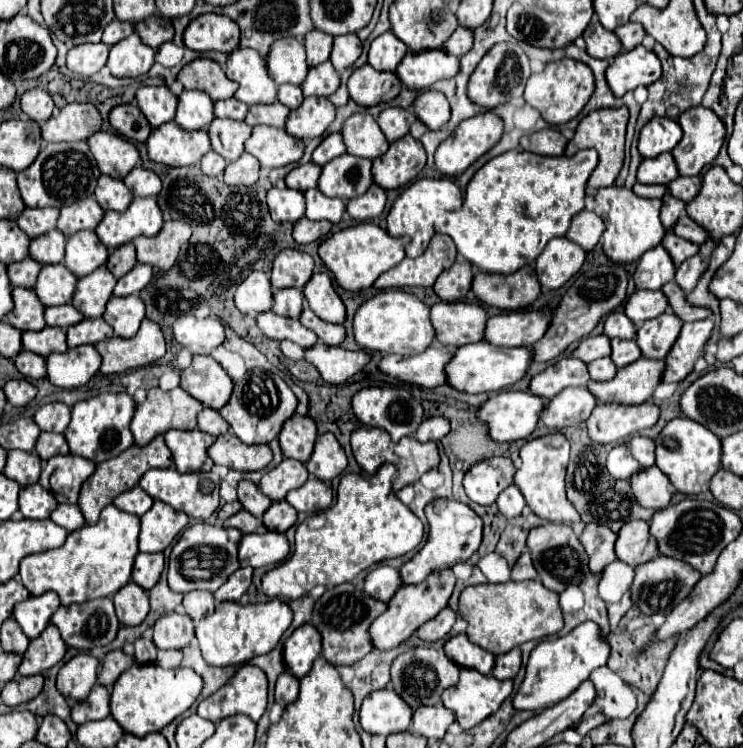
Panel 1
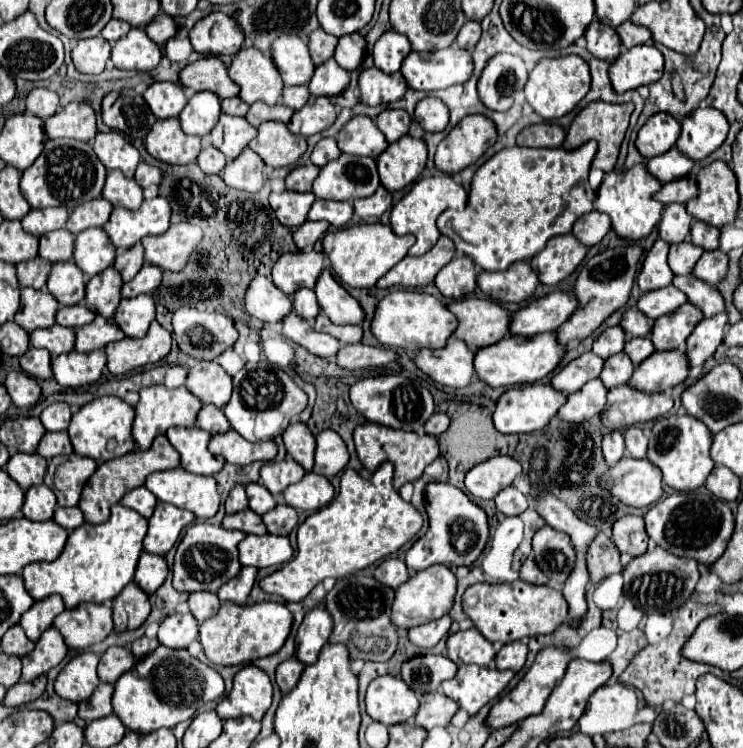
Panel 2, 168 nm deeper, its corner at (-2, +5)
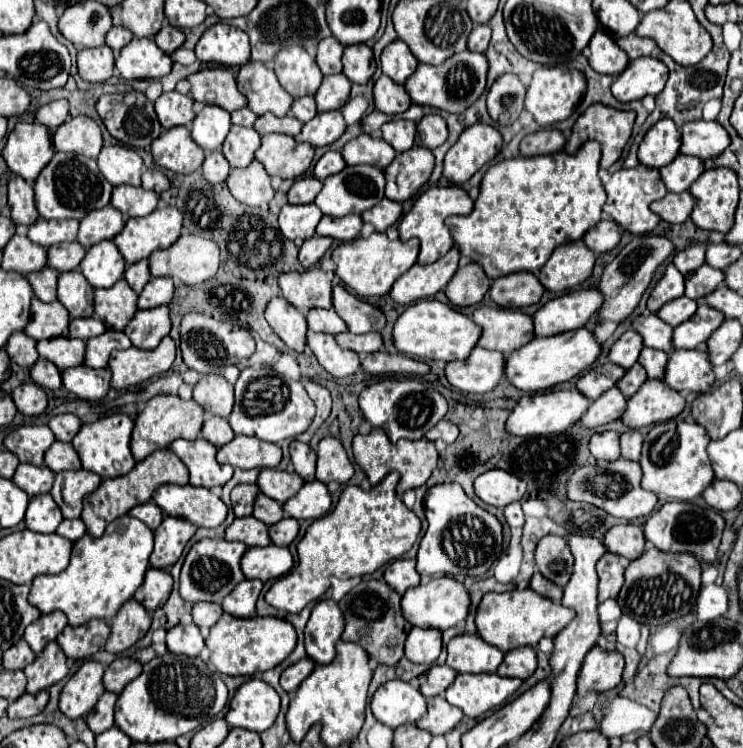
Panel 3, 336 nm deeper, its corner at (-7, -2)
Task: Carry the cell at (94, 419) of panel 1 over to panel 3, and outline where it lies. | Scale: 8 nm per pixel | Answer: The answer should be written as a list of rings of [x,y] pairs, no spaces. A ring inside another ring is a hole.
[[[123,413],[101,417],[95,423],[83,425],[81,431],[75,435],[75,439],[71,441],[75,451],[79,453],[83,469],[97,473],[101,479],[113,479],[129,473],[135,467],[135,459],[129,449],[131,429],[133,429],[133,421]]]

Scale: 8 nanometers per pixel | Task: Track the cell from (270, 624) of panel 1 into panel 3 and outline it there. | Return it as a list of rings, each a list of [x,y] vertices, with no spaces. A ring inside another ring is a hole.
[[[227,613],[211,627],[205,645],[211,651],[211,665],[223,675],[255,675],[273,669],[295,649],[297,633],[293,625],[279,617],[251,617],[239,619]]]

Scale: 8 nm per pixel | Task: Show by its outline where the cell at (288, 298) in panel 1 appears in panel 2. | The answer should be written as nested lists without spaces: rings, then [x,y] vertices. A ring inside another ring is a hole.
[[[300,288],[296,290],[292,296],[292,308],[298,316],[306,318],[306,320],[314,320],[318,314],[318,300],[314,296],[314,290],[308,288]]]

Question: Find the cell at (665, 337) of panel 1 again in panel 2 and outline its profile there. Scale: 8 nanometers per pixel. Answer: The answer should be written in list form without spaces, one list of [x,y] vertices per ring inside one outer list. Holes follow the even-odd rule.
[[[684,302],[672,314],[654,320],[650,340],[656,350],[682,348],[682,344],[686,342],[686,338],[692,334],[692,330],[700,320],[702,320],[702,312],[696,306]]]

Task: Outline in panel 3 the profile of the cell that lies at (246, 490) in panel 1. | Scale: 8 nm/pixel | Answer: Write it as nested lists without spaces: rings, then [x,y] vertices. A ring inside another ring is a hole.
[[[259,493],[257,499],[255,499],[255,511],[253,511],[253,517],[263,521],[265,525],[275,525],[277,521],[281,521],[285,517],[281,505],[273,499],[269,499],[267,495]]]

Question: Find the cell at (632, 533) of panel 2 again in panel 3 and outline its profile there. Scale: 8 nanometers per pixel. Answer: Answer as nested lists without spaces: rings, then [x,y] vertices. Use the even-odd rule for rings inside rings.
[[[633,523],[611,527],[601,541],[605,543],[607,551],[611,551],[615,555],[621,555],[629,561],[637,559],[645,551],[643,531],[641,531],[641,527],[637,527]]]

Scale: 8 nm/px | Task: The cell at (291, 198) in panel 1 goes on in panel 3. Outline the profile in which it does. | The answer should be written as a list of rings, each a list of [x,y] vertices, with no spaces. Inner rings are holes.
[[[315,203],[311,205],[285,205],[279,213],[279,229],[291,241],[307,241],[315,235],[321,211]]]

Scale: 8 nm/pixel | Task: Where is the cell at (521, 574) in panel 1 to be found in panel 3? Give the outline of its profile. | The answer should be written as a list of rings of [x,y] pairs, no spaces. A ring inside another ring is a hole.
[[[535,571],[533,579],[531,579],[531,589],[537,591],[539,595],[555,601],[555,603],[561,603],[561,597],[563,597],[563,589],[555,583],[551,583],[549,579],[545,579],[539,571]]]

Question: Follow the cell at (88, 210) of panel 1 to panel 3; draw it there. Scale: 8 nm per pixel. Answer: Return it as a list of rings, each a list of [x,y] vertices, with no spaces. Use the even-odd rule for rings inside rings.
[[[107,205],[103,209],[97,209],[97,211],[91,211],[89,215],[85,215],[85,219],[81,221],[81,227],[79,227],[77,241],[85,249],[89,249],[99,241],[113,239],[117,233],[121,233],[123,227],[125,227],[123,213],[119,213],[117,209]]]

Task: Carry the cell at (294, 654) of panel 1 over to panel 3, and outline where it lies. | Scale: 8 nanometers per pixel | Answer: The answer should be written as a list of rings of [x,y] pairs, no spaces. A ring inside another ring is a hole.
[[[333,599],[319,601],[305,625],[305,649],[315,663],[331,663],[337,655],[335,643],[345,629],[345,617]]]

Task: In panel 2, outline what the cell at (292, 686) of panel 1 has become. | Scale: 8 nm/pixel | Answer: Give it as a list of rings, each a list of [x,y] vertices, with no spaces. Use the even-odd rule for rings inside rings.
[[[290,658],[278,666],[276,684],[282,690],[282,694],[288,694],[294,688],[294,684],[298,684],[302,670],[304,670],[304,664],[300,664],[300,660],[296,658]]]

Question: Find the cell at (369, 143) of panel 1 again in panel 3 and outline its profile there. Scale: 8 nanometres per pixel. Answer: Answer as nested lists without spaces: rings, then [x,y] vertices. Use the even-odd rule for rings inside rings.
[[[361,133],[357,139],[349,141],[343,151],[343,159],[347,165],[373,165],[379,169],[385,169],[391,159],[395,157],[395,149],[385,143],[383,139],[373,139],[367,133]]]

